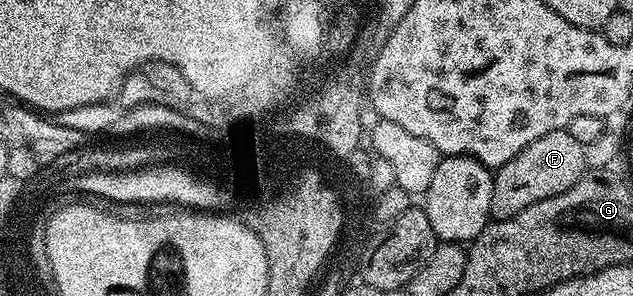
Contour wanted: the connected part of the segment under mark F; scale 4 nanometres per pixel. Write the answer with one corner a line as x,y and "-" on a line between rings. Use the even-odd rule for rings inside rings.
569,130
543,133
543,137
538,137
531,141
531,145
519,149
511,161
496,168
490,216
493,219
515,217
515,213
523,213
523,209
527,209
527,205
535,205
535,201
547,201
547,197
567,193
567,189
578,183
586,171
585,145
571,137

